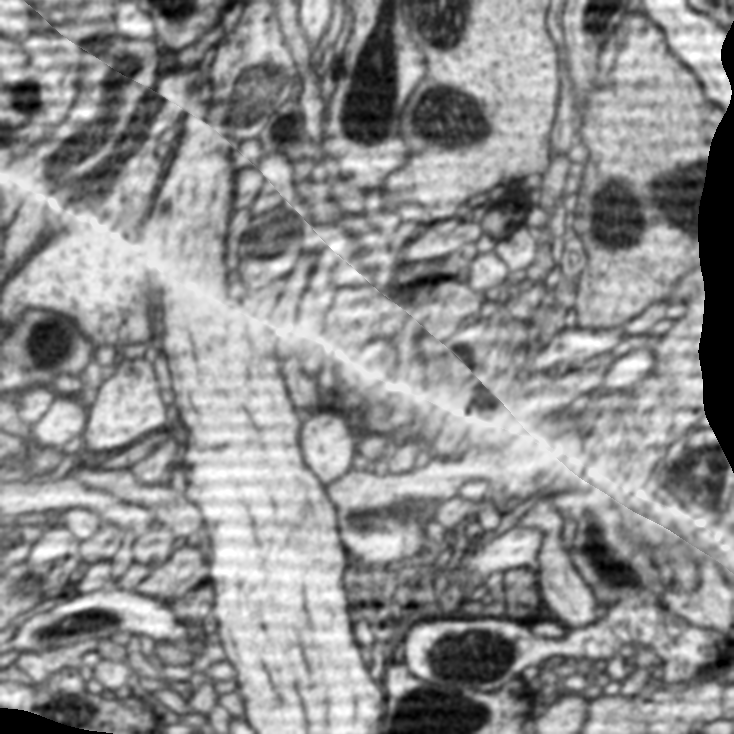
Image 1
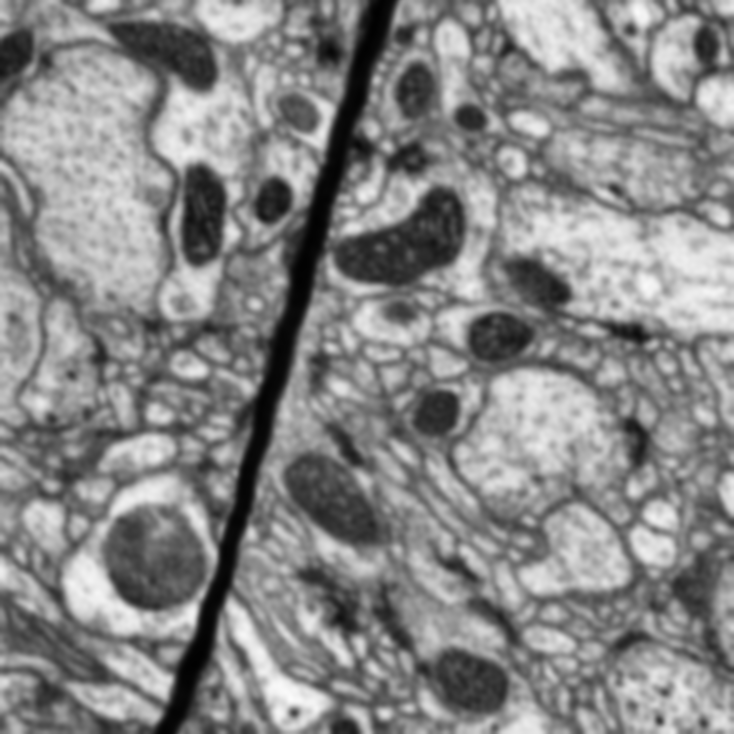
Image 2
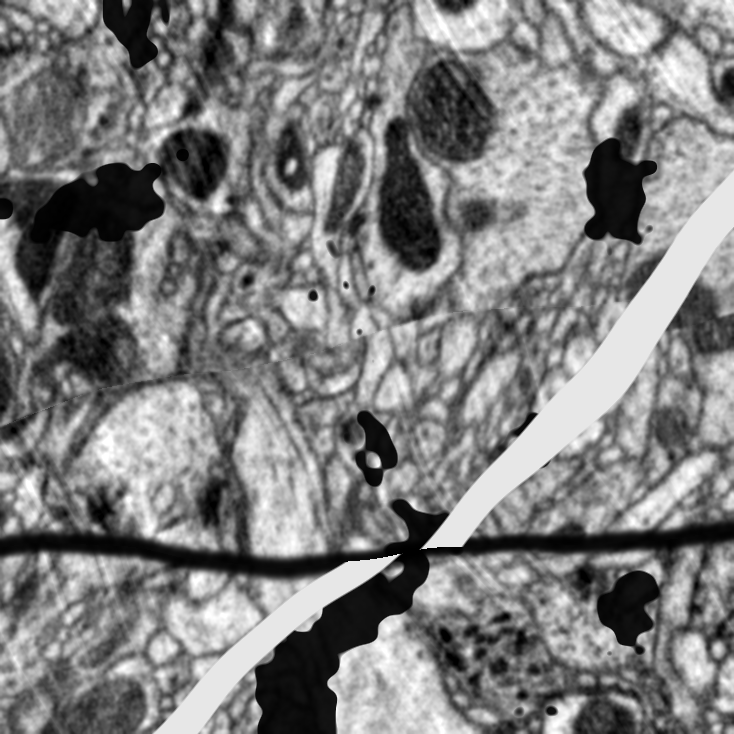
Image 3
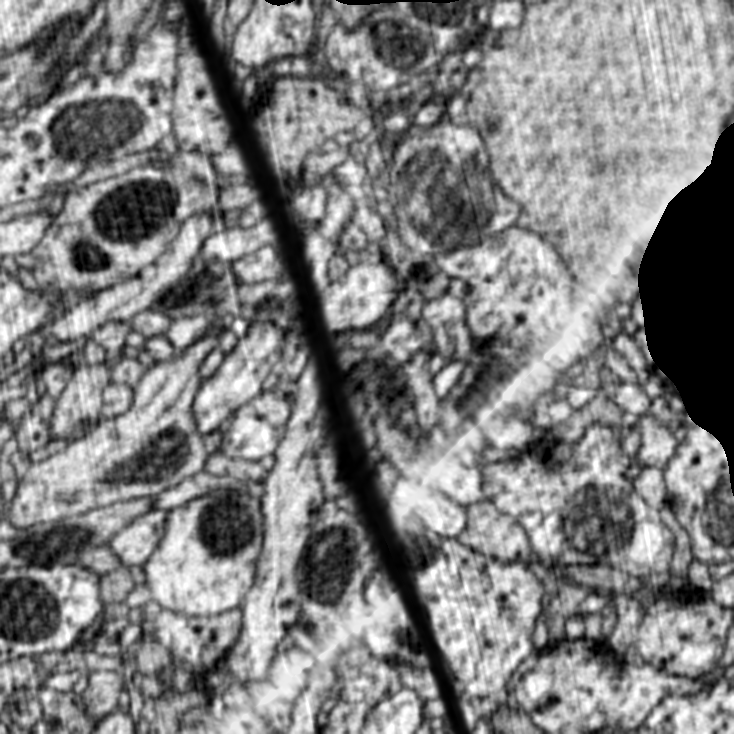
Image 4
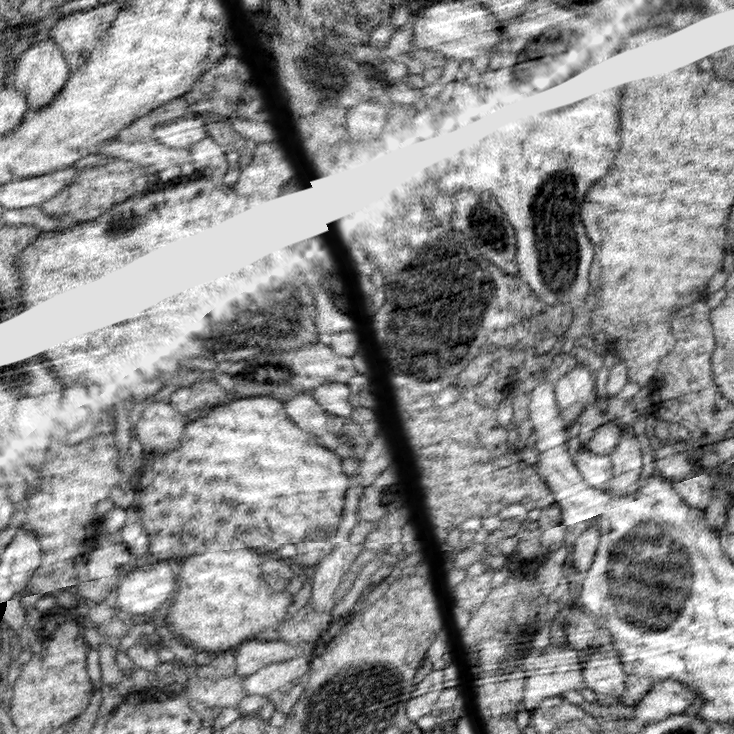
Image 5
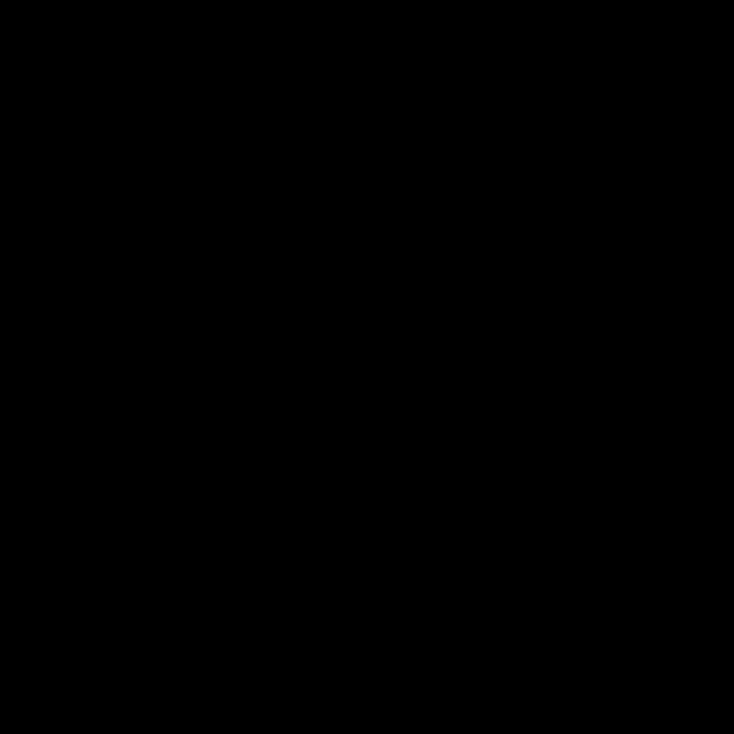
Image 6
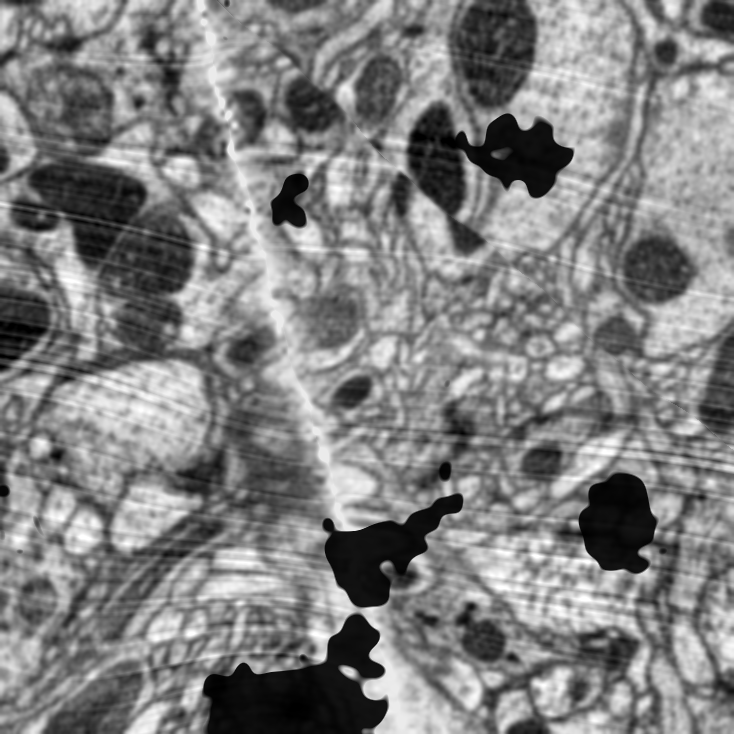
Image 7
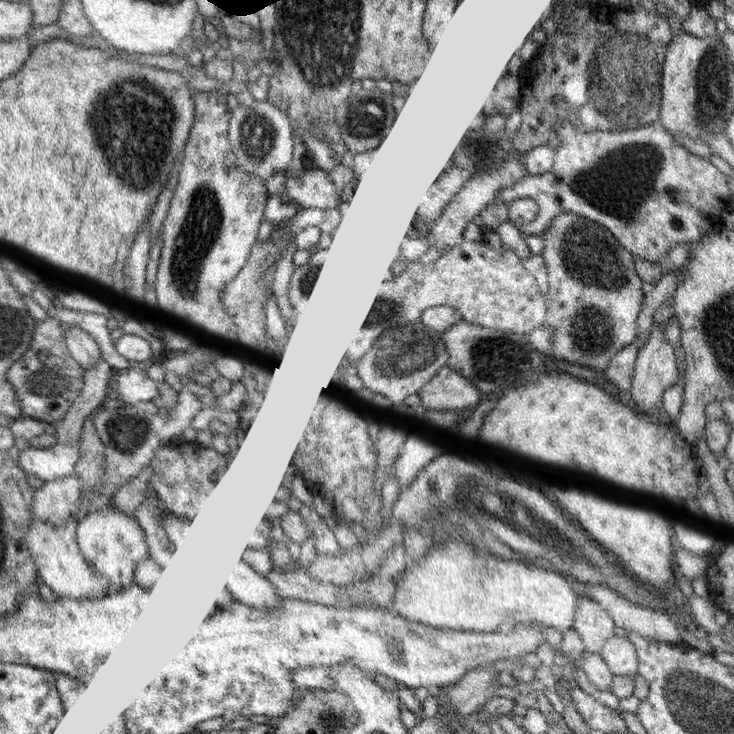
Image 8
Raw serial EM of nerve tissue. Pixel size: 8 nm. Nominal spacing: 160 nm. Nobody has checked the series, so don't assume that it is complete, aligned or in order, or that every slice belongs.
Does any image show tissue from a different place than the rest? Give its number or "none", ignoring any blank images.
4

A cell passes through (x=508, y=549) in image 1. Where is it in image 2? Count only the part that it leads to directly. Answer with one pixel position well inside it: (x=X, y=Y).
(x=43, y=518)

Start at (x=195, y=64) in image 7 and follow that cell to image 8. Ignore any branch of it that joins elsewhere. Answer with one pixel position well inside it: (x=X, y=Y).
(x=439, y=10)

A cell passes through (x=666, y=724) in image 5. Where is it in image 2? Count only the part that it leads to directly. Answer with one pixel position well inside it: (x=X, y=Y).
(x=112, y=701)

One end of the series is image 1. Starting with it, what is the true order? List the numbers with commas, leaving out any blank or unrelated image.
1, 3, 7, 8, 2, 5

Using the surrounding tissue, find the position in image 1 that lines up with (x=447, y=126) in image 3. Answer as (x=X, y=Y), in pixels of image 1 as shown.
(x=444, y=6)

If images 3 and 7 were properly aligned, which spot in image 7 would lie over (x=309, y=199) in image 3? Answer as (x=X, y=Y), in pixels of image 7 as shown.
(x=351, y=155)

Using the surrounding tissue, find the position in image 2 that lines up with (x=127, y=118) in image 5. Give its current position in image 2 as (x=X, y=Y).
(x=590, y=93)

